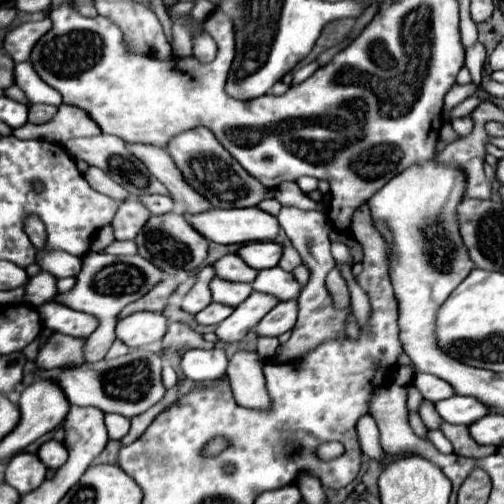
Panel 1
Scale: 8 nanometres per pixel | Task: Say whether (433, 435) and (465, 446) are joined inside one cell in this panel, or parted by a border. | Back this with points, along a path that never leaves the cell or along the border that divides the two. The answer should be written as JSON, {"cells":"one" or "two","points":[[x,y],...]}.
{"cells":"two","points":[[441,430],[444,433],[444,436],[446,436],[446,438],[448,438],[448,440],[450,440],[450,442],[453,444],[454,453]]}

